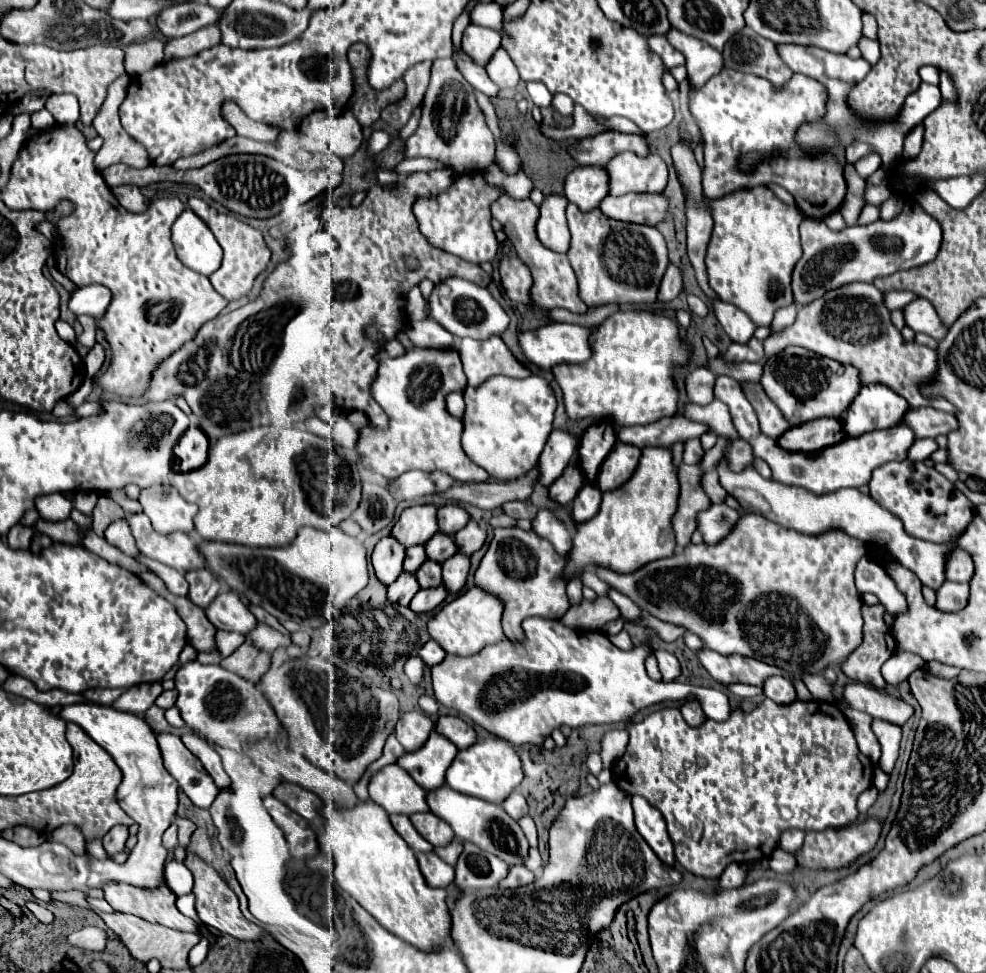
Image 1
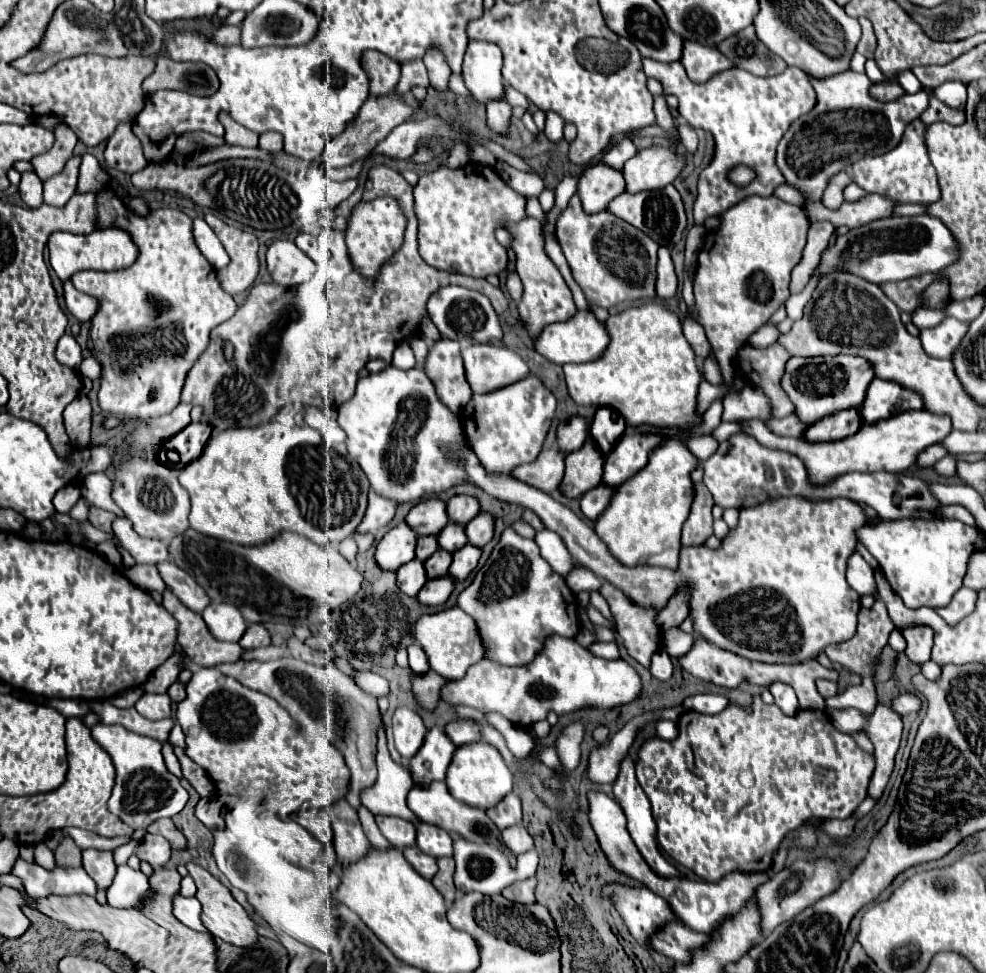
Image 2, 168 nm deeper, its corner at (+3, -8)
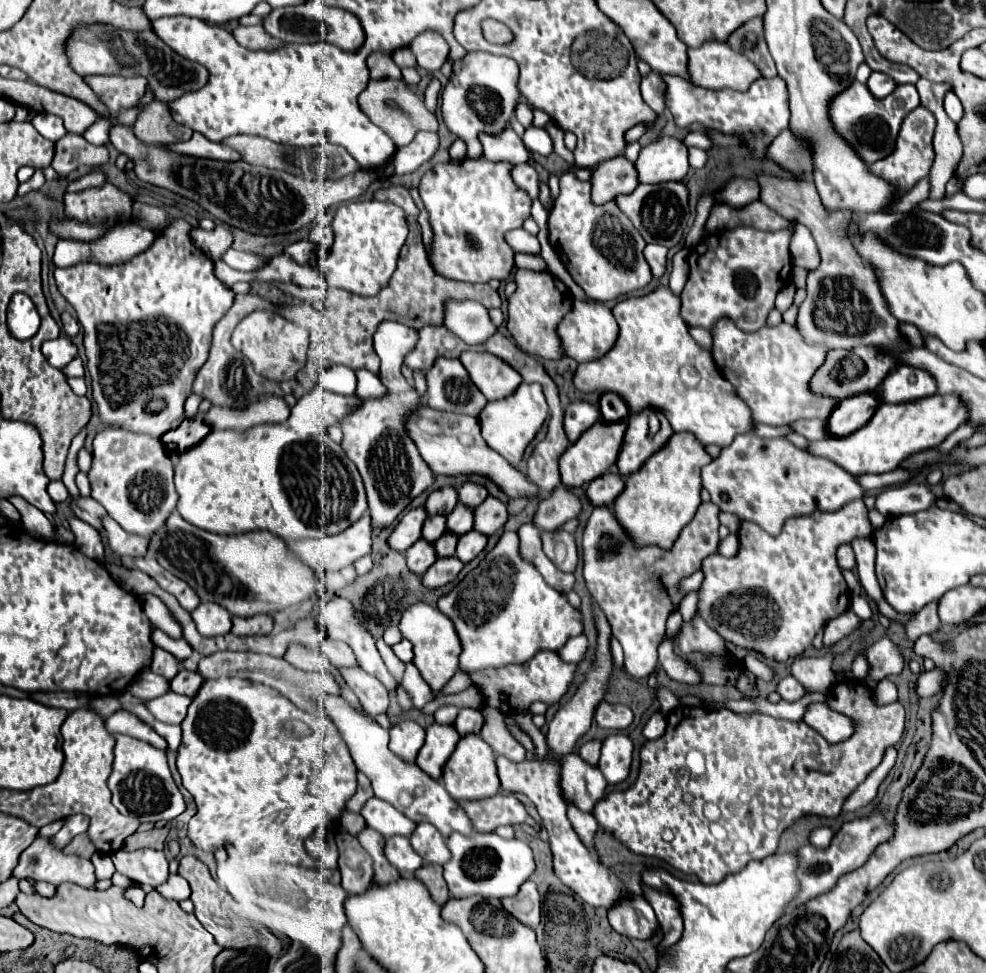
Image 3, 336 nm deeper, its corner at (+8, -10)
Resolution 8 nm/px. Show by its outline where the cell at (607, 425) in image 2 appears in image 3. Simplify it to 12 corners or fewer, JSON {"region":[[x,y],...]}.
{"region":[[603,393],[599,401],[605,423],[627,419],[627,405],[619,395]]}

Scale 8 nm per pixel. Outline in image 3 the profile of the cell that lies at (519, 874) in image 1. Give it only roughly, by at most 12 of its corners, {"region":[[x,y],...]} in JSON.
{"region":[[533,881],[501,903],[521,923],[539,925],[541,897]]}

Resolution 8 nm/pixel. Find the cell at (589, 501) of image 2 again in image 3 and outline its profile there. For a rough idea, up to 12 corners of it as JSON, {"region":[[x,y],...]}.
{"region":[[609,471],[589,483],[585,493],[593,507],[605,507],[625,487],[619,473]]}

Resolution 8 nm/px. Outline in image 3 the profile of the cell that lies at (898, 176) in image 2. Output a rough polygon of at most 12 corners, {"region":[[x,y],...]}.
{"region":[[933,113],[905,117],[897,147],[869,163],[905,195],[933,165]]}

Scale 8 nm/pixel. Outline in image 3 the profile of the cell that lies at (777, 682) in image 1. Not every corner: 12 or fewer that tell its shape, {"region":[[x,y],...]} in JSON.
{"region":[[785,677],[777,685],[783,701],[801,699],[807,691],[795,677]]}

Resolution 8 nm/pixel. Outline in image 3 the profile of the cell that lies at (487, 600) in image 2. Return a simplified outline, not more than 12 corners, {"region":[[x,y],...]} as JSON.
{"region":[[505,531],[437,603],[461,671],[521,665],[581,613]]}

